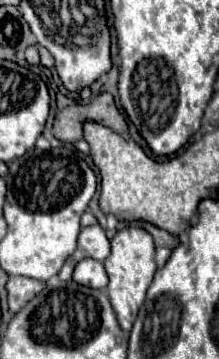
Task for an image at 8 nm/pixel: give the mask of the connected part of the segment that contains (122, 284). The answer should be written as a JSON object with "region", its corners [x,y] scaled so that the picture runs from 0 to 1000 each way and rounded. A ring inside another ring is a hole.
{"region":[[[571,635],[553,646],[525,652],[525,663],[507,669],[507,708],[498,719],[470,730],[489,769],[498,769],[498,791],[489,791],[489,825],[507,836],[507,852],[534,875],[543,908],[589,925],[626,869],[662,836],[671,802],[699,780],[699,763],[717,752],[708,741],[708,680],[680,646],[662,646],[653,635]]]}

